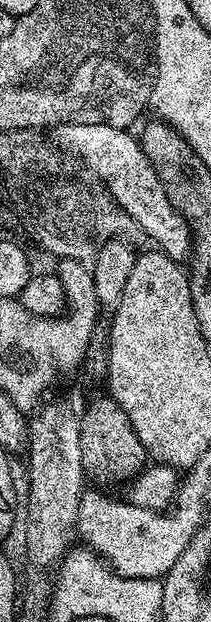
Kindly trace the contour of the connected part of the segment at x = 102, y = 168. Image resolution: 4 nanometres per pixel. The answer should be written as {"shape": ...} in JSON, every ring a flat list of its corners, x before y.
{"shape":[[61,122,54,130,55,145,76,159,83,158,82,165,87,165,86,169,103,183,116,207,120,211,123,209,155,241,152,243,157,244,158,249,180,264,190,259,191,226,180,216,179,210,169,204,161,180,157,172,153,172,153,164,149,164,145,152,139,147,138,137,130,129,118,130,109,124]]}

